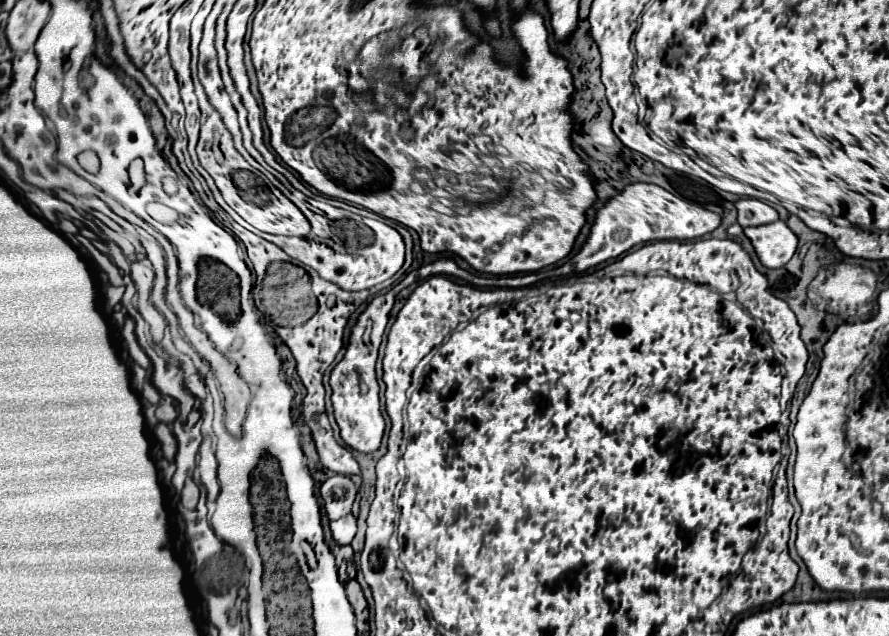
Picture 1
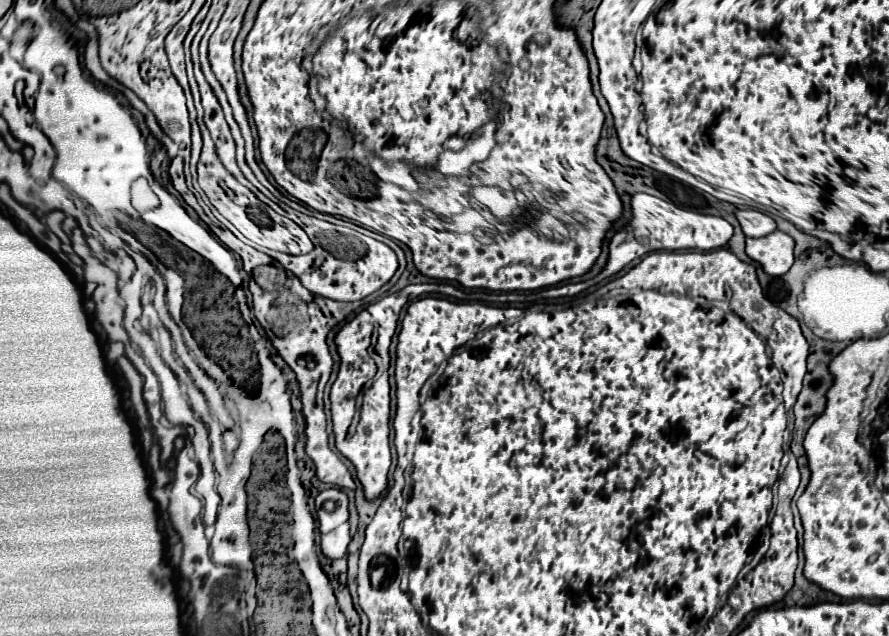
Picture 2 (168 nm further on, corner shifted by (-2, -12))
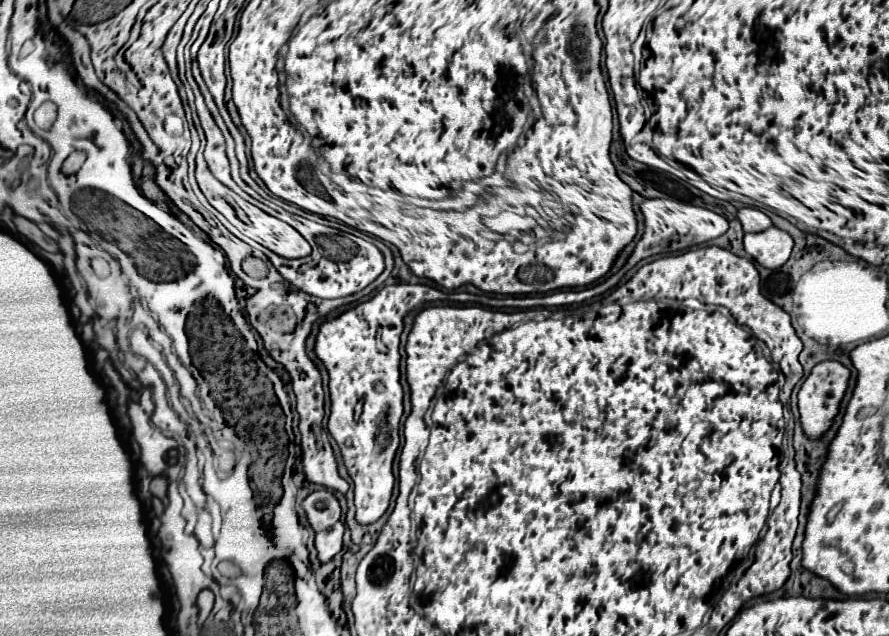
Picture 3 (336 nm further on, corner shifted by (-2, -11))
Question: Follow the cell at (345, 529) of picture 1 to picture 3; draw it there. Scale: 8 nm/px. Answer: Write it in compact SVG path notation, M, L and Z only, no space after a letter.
M336 522L332 528L316 534L316 550L320 562L330 562L342 550L342 534L344 534L342 522Z

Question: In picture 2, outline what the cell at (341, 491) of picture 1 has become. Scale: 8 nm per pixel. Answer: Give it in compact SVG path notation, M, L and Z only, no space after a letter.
M330 487L316 497L316 515L320 533L334 531L348 521L348 497L338 487Z

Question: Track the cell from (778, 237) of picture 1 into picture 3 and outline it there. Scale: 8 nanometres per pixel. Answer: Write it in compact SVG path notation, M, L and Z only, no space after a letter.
M770 226L768 230L744 236L746 252L764 268L780 268L792 252L792 238L788 232Z

